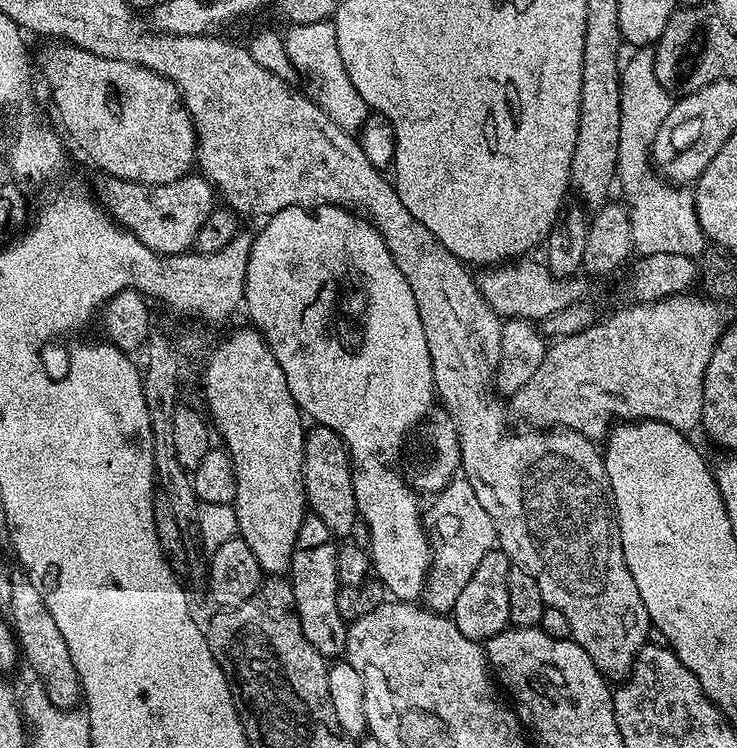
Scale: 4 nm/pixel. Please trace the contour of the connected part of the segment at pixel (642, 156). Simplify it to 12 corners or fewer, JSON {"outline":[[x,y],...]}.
{"outline":[[658,74],[621,75],[618,184],[640,256],[706,247],[688,186],[654,171],[674,103]]}

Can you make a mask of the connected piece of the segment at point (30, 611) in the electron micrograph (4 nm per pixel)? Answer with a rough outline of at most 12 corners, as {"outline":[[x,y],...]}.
{"outline":[[28,576],[8,612],[23,659],[50,700],[73,709],[80,679],[66,640]]}

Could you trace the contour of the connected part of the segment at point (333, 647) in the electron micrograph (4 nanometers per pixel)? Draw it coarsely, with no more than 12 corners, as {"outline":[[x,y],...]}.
{"outline":[[305,515],[290,583],[306,642],[343,657],[337,547],[322,518]]}

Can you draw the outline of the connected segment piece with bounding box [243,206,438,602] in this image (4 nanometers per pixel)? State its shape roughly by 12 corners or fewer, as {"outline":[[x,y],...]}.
{"outline":[[346,208],[263,221],[243,307],[352,459],[375,579],[421,599],[400,473],[437,399],[418,302]]}

